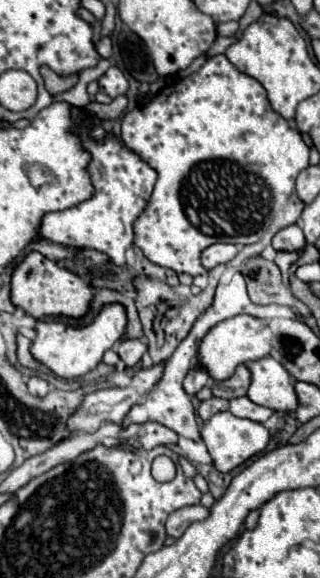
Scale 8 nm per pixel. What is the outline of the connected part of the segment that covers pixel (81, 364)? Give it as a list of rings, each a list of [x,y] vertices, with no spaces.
[[[121,304],[105,306],[99,316],[87,326],[69,326],[59,320],[37,320],[37,336],[29,350],[37,362],[45,364],[59,378],[77,378],[91,372],[103,360],[103,354],[123,336],[125,324],[127,318]]]

